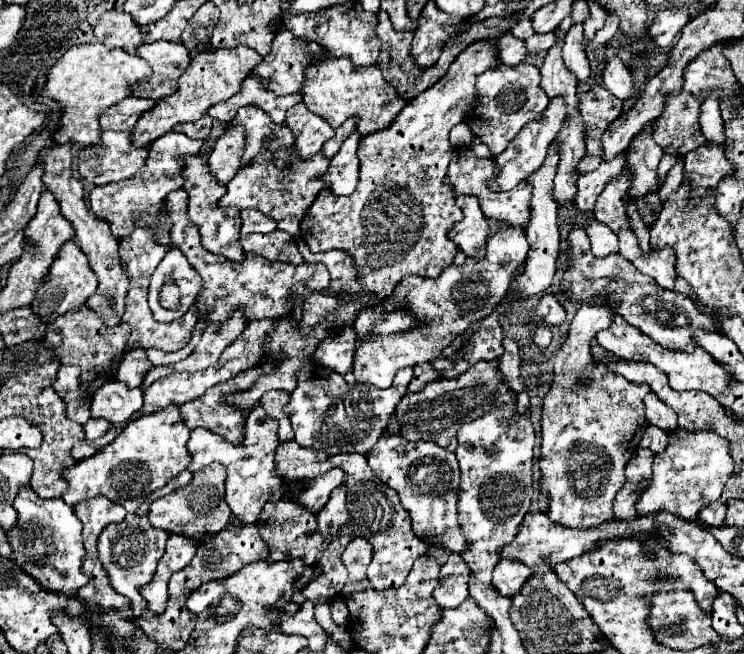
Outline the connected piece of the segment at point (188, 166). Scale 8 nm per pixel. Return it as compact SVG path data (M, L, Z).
M196 155L196 157L182 157L182 177L186 179L184 191L190 195L188 213L190 213L190 219L200 229L202 245L210 253L222 253L226 259L230 259L234 263L244 261L244 251L242 251L242 245L238 241L240 227L242 227L240 209L238 207L228 207L228 209L218 207L218 199L226 193L226 187L222 183L218 183L218 179L214 179L214 175L210 175L206 159L200 157L200 155Z

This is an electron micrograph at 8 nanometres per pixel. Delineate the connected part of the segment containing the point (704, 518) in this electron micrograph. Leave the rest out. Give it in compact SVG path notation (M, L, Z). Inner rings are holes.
M720 501L710 503L698 515L700 523L706 523L706 527L722 527L724 525L724 517L726 517L726 505L720 503Z

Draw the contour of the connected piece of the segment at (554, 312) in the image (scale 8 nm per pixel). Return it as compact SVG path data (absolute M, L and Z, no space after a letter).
M544 293L542 299L538 301L538 305L536 305L536 315L528 321L530 323L540 323L542 321L546 325L562 325L566 321L566 311L554 295Z

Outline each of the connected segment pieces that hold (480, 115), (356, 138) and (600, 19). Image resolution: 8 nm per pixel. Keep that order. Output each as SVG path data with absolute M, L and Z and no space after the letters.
M520 63L516 67L498 65L484 71L476 79L476 105L462 117L476 137L482 139L492 149L492 157L502 153L508 143L522 131L522 127L538 119L548 107L546 93L540 89L540 73L530 63Z
M358 131L350 133L344 139L340 151L332 157L328 171L320 177L334 195L350 195L350 193L354 193L354 189L358 185L360 161L358 161L356 149L358 149L360 139L362 139L362 135L358 135Z
M588 1L588 7L590 7L590 17L584 23L584 47L586 47L588 39L592 39L596 35L596 31L604 27L604 21L606 21L606 15L608 15L606 9L602 9L594 1Z

